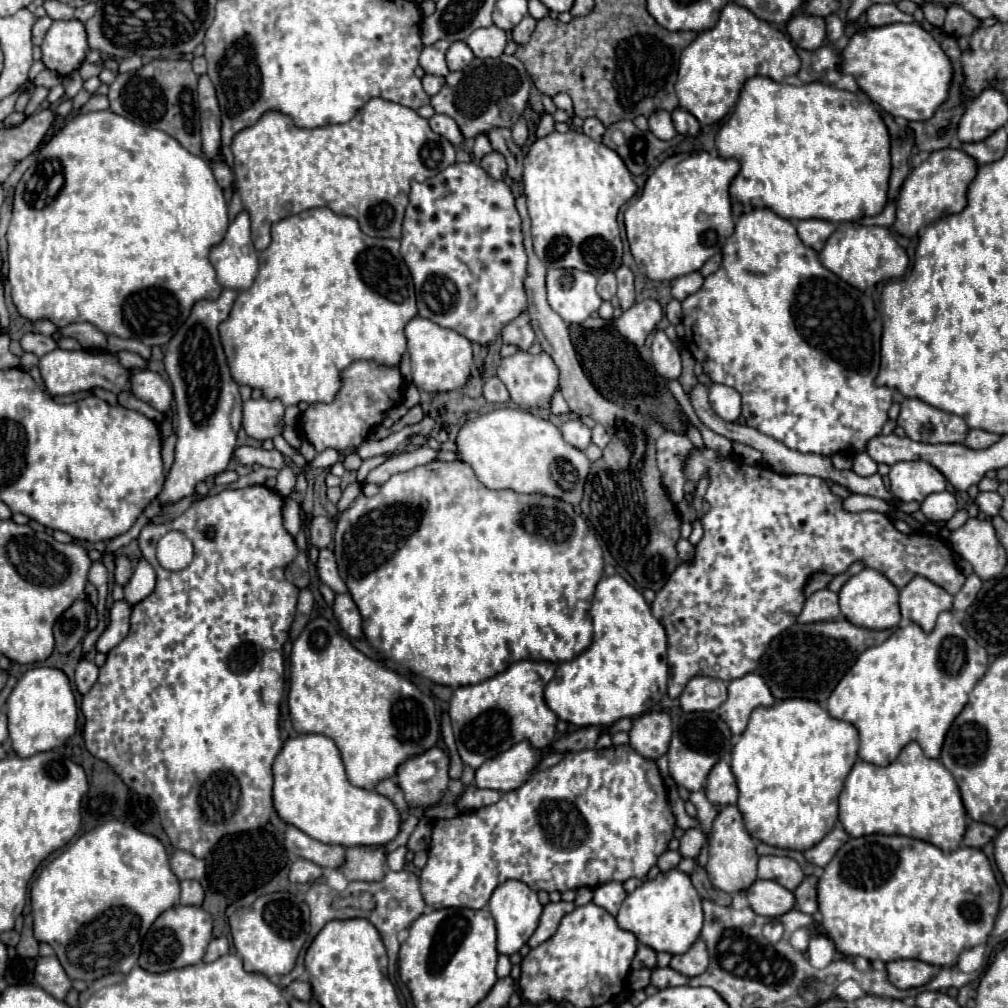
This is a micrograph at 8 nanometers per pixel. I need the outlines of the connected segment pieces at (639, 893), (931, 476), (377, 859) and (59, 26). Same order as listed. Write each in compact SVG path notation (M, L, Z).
M680 870L658 874L654 880L646 880L640 888L626 896L616 920L622 930L632 932L640 944L650 946L656 952L684 954L702 930L702 906L700 894L692 886L690 878Z
M918 460L918 462L896 462L894 466L890 466L888 478L890 478L892 494L902 502L912 502L912 500L922 502L926 496L930 496L934 492L942 492L946 488L946 478L934 466L930 466L928 462L922 462L922 460Z
M352 846L346 848L346 866L340 870L348 880L378 882L384 878L386 848L384 846Z
M56 20L42 42L42 62L48 70L68 76L78 70L88 52L86 28L80 20Z

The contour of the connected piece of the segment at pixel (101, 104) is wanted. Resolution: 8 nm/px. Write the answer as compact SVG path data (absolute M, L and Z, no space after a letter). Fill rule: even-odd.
M92 96L88 100L88 104L82 108L82 112L90 112L90 110L106 110L108 108L108 98L106 96Z

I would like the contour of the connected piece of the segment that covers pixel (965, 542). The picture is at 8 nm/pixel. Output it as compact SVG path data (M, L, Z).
M968 518L962 528L950 534L950 548L970 562L982 580L998 576L1006 566L1006 552L990 520Z

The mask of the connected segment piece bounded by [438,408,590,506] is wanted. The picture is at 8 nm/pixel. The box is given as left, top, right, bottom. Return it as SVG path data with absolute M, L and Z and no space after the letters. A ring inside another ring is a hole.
M502 408L468 420L456 440L458 454L440 452L438 460L462 460L472 466L478 480L490 490L542 494L578 506L590 472L586 454L562 440L558 426L524 410Z

